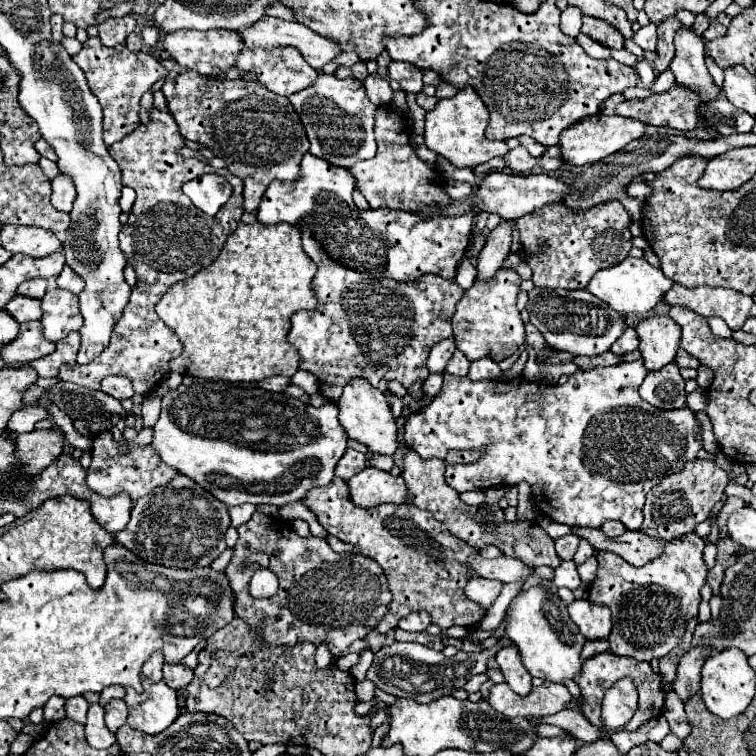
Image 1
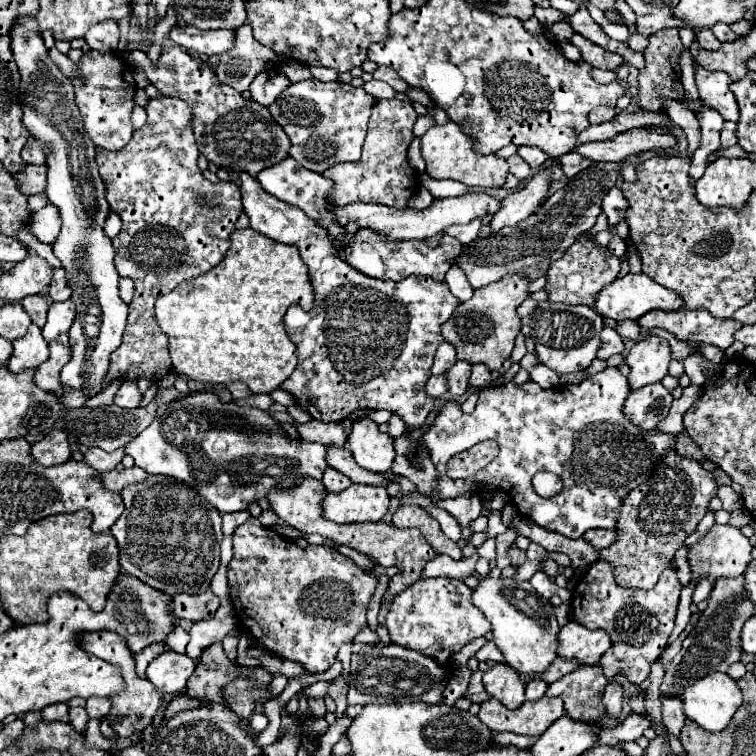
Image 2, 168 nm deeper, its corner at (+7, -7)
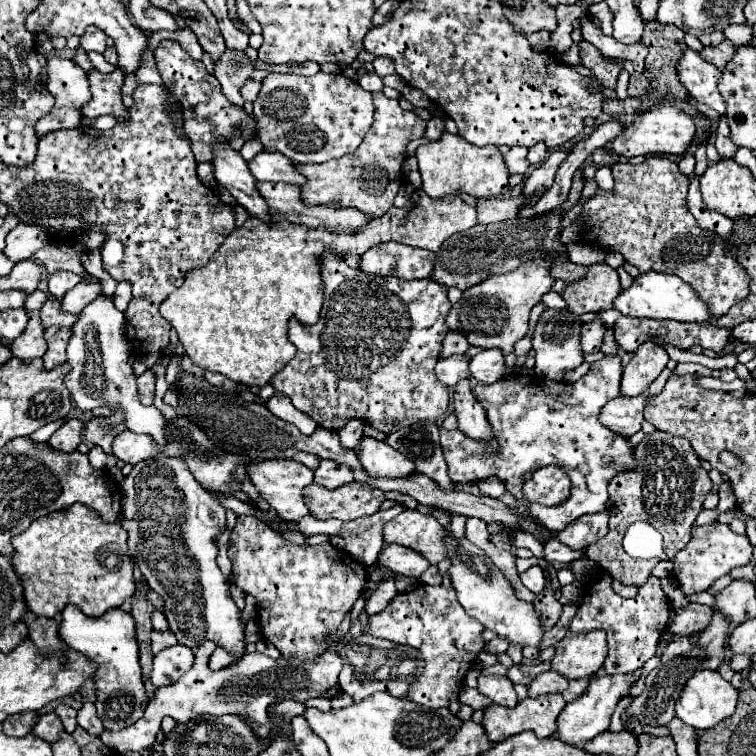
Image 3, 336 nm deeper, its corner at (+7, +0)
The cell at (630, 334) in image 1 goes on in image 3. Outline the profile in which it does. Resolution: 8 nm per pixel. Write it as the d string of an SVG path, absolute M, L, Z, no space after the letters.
M604 322L584 324L584 332L582 332L584 352L600 352L602 342L604 342L604 334L606 334L606 324Z

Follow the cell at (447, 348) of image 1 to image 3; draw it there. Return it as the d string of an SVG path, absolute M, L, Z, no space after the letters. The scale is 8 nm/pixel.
M448 332L444 342L442 342L442 352L440 352L440 358L446 358L446 356L454 356L454 354L464 354L466 350L470 348L468 340L458 334L458 332Z

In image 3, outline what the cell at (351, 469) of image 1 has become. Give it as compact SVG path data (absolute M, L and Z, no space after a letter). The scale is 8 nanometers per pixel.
M322 460L318 470L314 472L314 482L324 488L338 488L352 482L352 470L344 464L336 464L334 460Z

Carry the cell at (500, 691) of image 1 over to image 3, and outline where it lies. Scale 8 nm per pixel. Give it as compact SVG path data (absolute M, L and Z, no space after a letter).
M544 694L538 698L526 698L520 700L516 708L504 708L500 704L490 704L484 708L484 730L488 732L488 738L492 742L502 742L504 738L520 732L534 732L538 738L554 736L556 732L556 716L566 706L564 698L560 694Z

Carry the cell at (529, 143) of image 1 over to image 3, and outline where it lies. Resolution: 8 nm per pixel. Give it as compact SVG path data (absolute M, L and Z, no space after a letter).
M538 142L538 144L534 144L534 146L528 150L528 162L534 164L534 166L538 166L540 162L544 162L546 156L548 156L548 148L546 148L544 142Z

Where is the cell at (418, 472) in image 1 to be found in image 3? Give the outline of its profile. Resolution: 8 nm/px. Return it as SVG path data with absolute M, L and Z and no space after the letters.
M406 508L402 514L386 522L384 540L418 550L432 564L438 564L446 558L446 532L448 530L434 516Z

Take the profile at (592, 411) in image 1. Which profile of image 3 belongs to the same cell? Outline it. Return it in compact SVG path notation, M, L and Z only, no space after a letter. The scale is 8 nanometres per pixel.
M604 356L602 360L590 364L588 374L584 374L580 380L566 384L566 382L554 382L554 380L544 380L538 376L504 376L502 380L494 382L494 384L478 384L474 388L476 400L482 404L482 408L486 410L488 422L492 426L494 432L494 440L498 442L498 450L490 452L490 448L480 442L480 440L472 440L468 438L464 432L460 430L444 430L440 428L440 444L442 444L442 452L448 464L448 476L452 482L464 484L464 482L480 482L486 480L490 476L496 476L504 482L504 486L508 488L508 492L518 500L528 504L528 500L524 498L524 476L534 472L540 466L560 466L568 478L572 480L572 490L570 496L556 506L544 506L538 502L530 502L530 514L542 524L546 526L550 532L562 532L570 522L574 522L578 516L584 514L596 514L606 510L608 504L608 484L612 480L612 476L616 476L618 472L630 472L636 468L636 456L634 456L634 446L630 446L626 436L618 436L616 432L612 432L610 428L602 426L598 420L600 410L604 408L604 404L616 396L620 396L620 380L622 380L622 364L620 364L620 356Z

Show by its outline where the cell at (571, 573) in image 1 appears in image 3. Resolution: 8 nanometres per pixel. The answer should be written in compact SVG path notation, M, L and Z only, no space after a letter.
M532 566L532 568L528 568L524 574L520 574L520 580L522 580L522 584L528 588L528 590L532 590L534 594L540 594L542 590L544 590L544 572L542 572L542 568L540 566Z

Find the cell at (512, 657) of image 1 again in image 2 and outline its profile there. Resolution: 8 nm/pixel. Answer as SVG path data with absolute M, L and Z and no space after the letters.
M496 663L494 667L490 667L484 677L484 691L498 699L504 707L508 709L518 709L524 703L524 685L520 683L520 677L516 671L512 671L510 665L502 665Z

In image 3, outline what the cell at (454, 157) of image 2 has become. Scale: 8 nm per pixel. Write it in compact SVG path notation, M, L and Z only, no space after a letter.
M442 132L438 140L418 146L416 158L422 174L422 190L432 198L456 194L458 190L476 198L492 198L492 196L506 194L510 190L508 170L504 166L502 154L496 148L492 150L476 148L470 142L466 142L460 134Z

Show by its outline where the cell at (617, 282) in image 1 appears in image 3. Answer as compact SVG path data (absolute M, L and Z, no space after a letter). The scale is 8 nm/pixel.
M644 272L638 278L634 278L632 286L628 290L622 290L616 300L614 308L620 310L624 316L634 318L666 318L666 320L678 320L678 322L710 322L708 308L704 302L696 296L694 288L686 284L682 278L674 274L662 274L662 272Z

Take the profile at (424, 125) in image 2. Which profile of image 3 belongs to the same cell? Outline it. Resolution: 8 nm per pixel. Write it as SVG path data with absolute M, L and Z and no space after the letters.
M432 116L432 118L428 120L428 124L426 124L424 136L426 136L428 140L438 140L442 132L444 132L444 122L442 122L442 118L436 118L436 116Z

